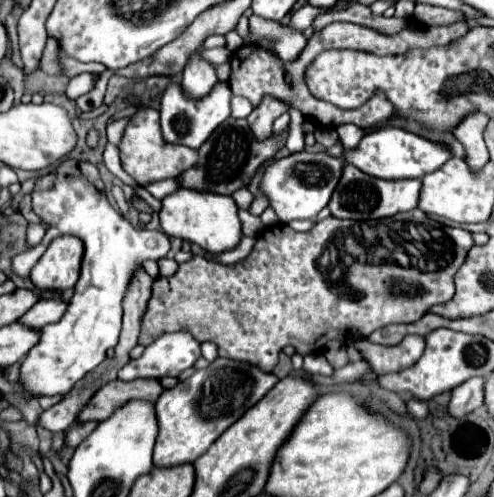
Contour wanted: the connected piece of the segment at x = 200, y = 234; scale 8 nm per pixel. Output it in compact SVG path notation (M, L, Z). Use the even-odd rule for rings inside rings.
M177 189L173 195L163 199L163 209L159 213L163 233L169 237L179 237L183 241L195 243L201 249L209 253L225 253L239 245L243 233L241 233L241 221L237 215L237 205L233 197L215 195L215 193L197 193L191 189Z

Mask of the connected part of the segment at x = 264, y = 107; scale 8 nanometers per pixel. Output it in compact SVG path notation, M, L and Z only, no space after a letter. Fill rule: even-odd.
M265 97L261 101L261 105L247 117L247 123L249 123L249 129L251 133L263 141L263 139L269 139L271 133L273 133L273 121L283 115L287 111L285 103L277 101L275 97Z

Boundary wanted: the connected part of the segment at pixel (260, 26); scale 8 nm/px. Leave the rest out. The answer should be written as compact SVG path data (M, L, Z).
M249 17L249 33L253 43L259 43L261 39L269 41L277 57L281 57L283 61L293 61L307 43L305 35L291 25L287 29L285 25L275 21L261 21L261 17Z

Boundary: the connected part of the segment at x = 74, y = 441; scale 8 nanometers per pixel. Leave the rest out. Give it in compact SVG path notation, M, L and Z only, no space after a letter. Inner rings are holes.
M91 421L91 423L75 423L75 425L69 429L69 433L65 433L65 445L75 449L95 427L97 427L95 421Z

